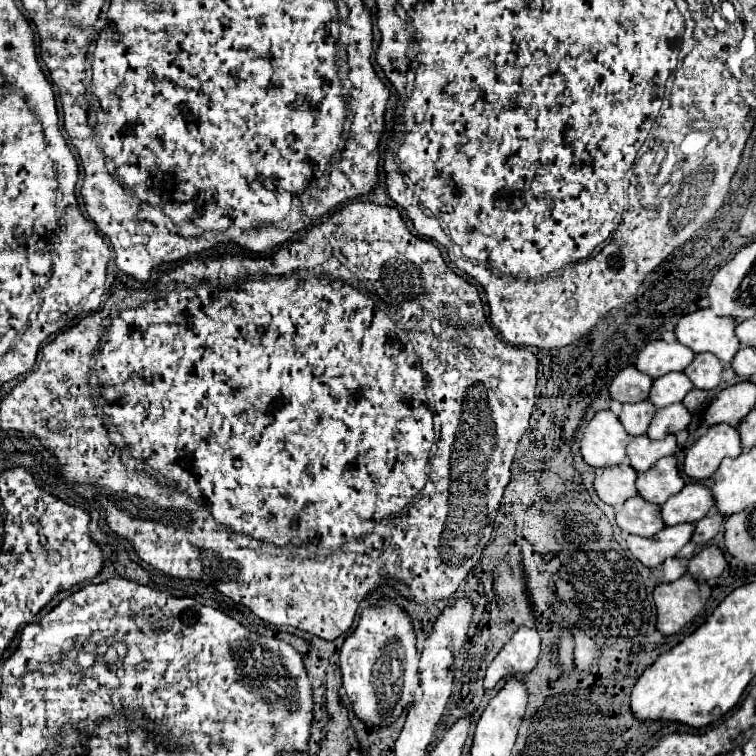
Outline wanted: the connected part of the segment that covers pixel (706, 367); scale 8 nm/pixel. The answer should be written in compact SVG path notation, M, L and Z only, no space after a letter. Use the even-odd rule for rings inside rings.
M698 353L684 373L698 389L716 389L722 381L722 363L712 353Z

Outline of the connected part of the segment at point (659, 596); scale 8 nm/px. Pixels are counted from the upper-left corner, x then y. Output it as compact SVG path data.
M684 573L672 583L658 585L654 589L658 631L662 631L664 635L678 633L702 611L710 597L710 591L712 589L706 581L694 581L690 573Z

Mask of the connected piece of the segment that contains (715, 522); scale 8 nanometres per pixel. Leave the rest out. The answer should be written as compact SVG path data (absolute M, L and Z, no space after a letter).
M716 511L708 513L704 519L700 519L700 521L696 523L696 531L694 531L694 535L692 535L692 541L698 543L698 545L706 545L708 541L712 541L712 539L716 537L716 533L720 531L722 521L724 521L724 519L722 519L720 513L716 513Z

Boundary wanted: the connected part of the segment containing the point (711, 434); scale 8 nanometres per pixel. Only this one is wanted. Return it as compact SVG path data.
M718 423L712 425L686 453L684 473L696 481L712 477L724 457L738 457L742 453L740 433L736 427Z

